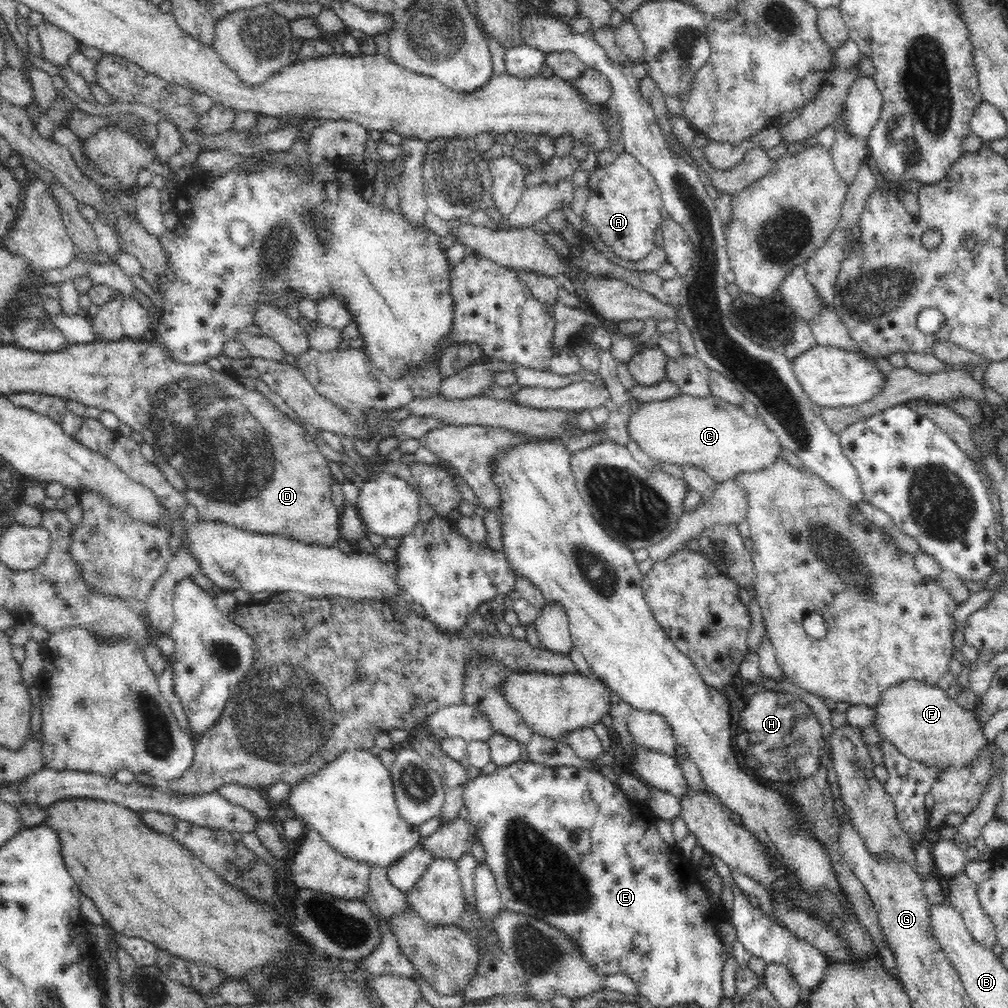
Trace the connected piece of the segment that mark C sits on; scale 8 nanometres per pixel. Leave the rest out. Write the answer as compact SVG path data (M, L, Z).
M686 394L662 402L646 402L630 413L627 425L629 440L634 440L651 458L659 462L692 465L706 471L718 484L736 477L736 474L754 473L774 465L782 457L783 446L778 435L766 425L762 417L748 415L742 407L723 401L712 394L693 397Z

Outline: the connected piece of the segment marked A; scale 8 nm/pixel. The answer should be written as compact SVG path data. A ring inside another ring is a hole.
M620 151L608 166L597 166L596 170L590 173L586 186L589 188L590 196L586 201L582 218L596 228L604 244L608 245L612 252L624 260L639 261L648 256L655 247L654 234L656 234L656 228L660 224L659 219L663 208L660 189L654 176L632 154Z

